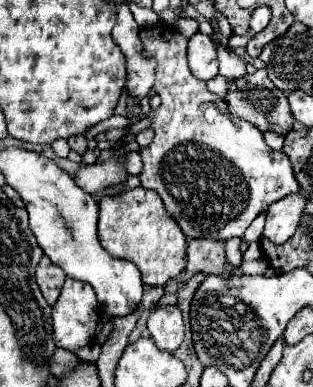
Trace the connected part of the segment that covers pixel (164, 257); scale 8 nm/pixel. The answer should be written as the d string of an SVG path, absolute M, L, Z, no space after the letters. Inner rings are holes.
M136 187L116 197L102 195L98 199L98 205L98 237L102 247L112 257L132 261L140 269L144 285L164 287L170 279L178 277L186 269L186 235L178 229L178 223L164 209L160 195L144 187Z

